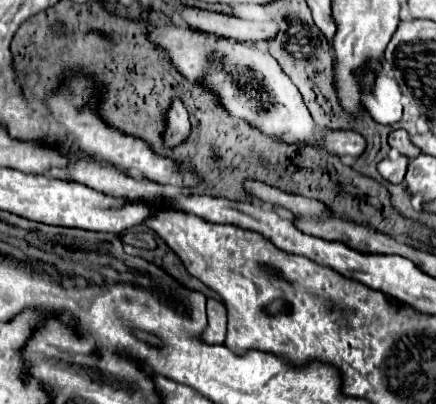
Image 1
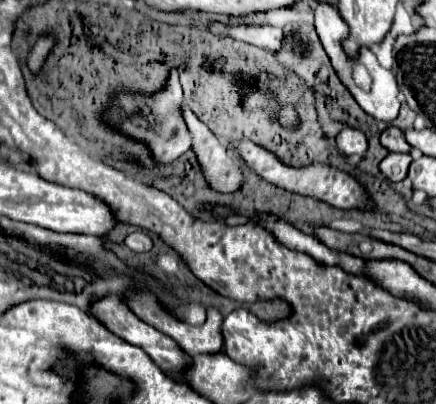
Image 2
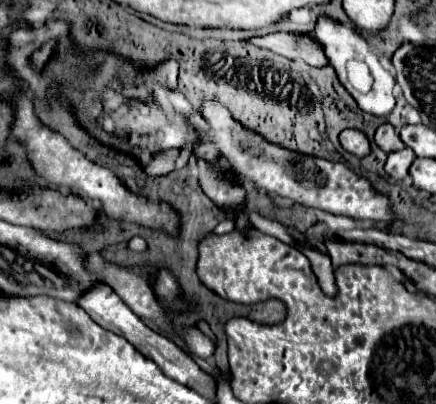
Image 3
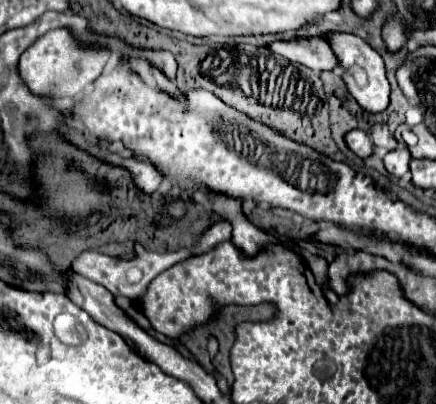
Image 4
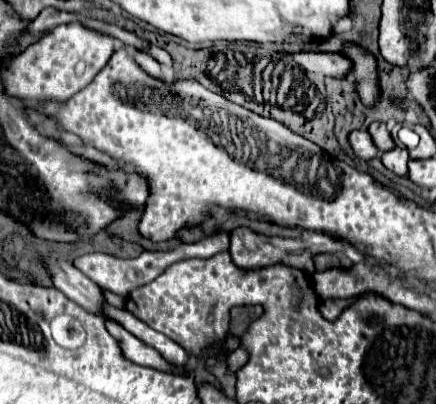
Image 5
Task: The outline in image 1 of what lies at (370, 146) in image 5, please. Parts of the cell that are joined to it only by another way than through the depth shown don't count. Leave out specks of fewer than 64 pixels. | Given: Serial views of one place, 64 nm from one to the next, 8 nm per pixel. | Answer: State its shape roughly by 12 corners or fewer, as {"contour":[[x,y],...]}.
{"contour":[[150,14],[150,40],[224,108],[284,142],[360,156],[364,136],[318,128],[258,44]]}

